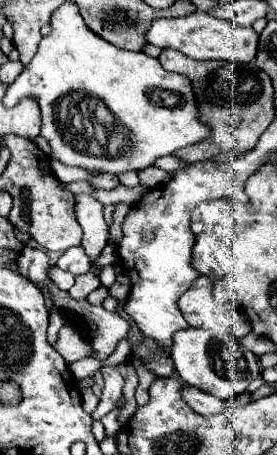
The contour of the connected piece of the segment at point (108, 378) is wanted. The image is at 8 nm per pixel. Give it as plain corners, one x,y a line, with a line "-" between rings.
104,366
100,372
102,372
106,384
104,384
102,400
100,400
98,408
96,408
96,412
92,414
96,420
100,420
104,414
108,414
114,408
116,400
122,396
122,386
124,386
124,378
122,378
122,374
118,372
116,366
110,366
110,368

